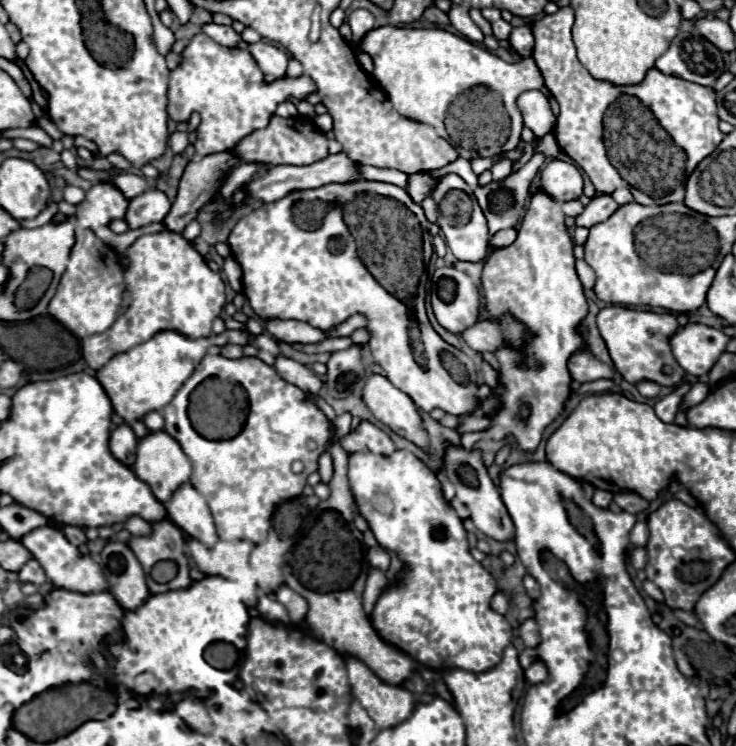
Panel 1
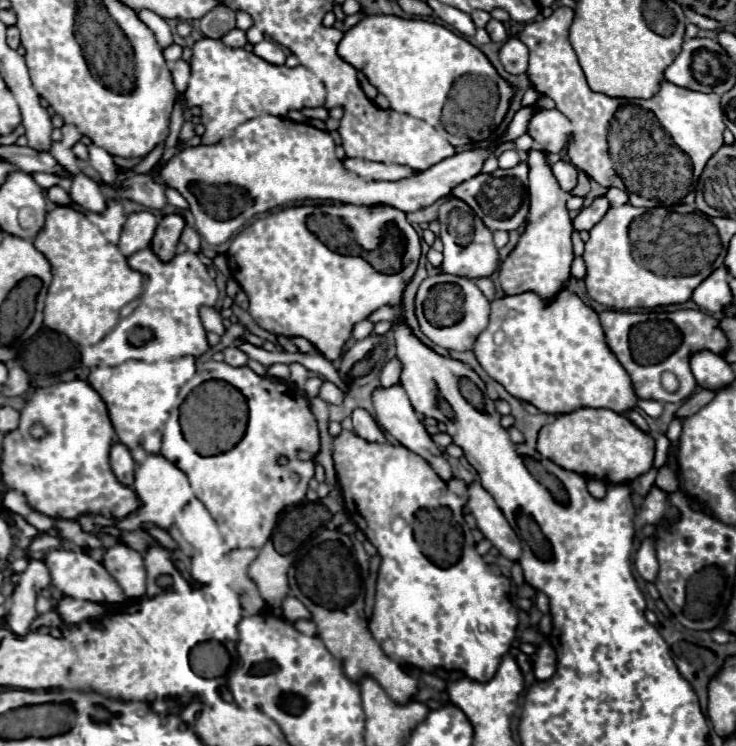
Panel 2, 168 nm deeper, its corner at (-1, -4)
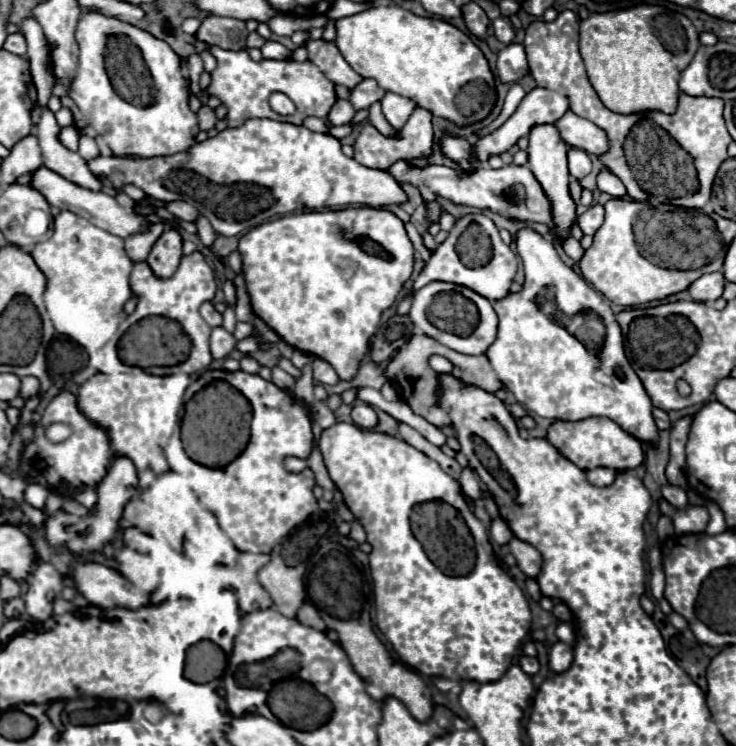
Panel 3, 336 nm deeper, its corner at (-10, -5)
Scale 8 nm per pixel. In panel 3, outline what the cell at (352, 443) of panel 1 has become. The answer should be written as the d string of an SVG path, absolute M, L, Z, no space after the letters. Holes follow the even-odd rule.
M365 402L353 406L351 418L353 418L353 422L355 422L359 428L365 428L365 430L373 430L373 428L379 424L379 418L377 418L375 410L373 410L369 404L365 404Z

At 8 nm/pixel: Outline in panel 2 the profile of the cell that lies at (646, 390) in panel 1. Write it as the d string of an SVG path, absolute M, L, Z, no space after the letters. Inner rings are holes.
M638 399L638 407L640 407L646 415L650 415L652 419L658 419L658 417L662 415L662 403L658 403L658 401L644 401L644 399Z

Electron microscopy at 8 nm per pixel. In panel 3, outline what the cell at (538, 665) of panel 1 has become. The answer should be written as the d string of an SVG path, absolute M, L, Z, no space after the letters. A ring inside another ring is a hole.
M557 642L549 650L549 668L555 674L565 672L573 662L573 648L565 642Z

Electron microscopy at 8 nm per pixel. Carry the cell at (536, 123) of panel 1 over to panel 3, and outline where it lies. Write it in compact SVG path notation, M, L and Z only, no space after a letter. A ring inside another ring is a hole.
M567 110L557 122L555 128L559 130L561 140L569 146L569 148L579 148L585 150L587 154L603 154L603 150L607 150L607 136L603 134L603 130L599 130L593 122L573 114L571 110Z

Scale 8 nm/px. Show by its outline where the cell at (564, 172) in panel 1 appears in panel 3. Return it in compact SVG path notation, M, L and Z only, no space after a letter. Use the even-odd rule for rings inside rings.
M579 148L569 150L567 158L569 158L569 174L571 174L571 178L581 180L591 172L591 158L589 158L589 154L585 150L579 150Z

